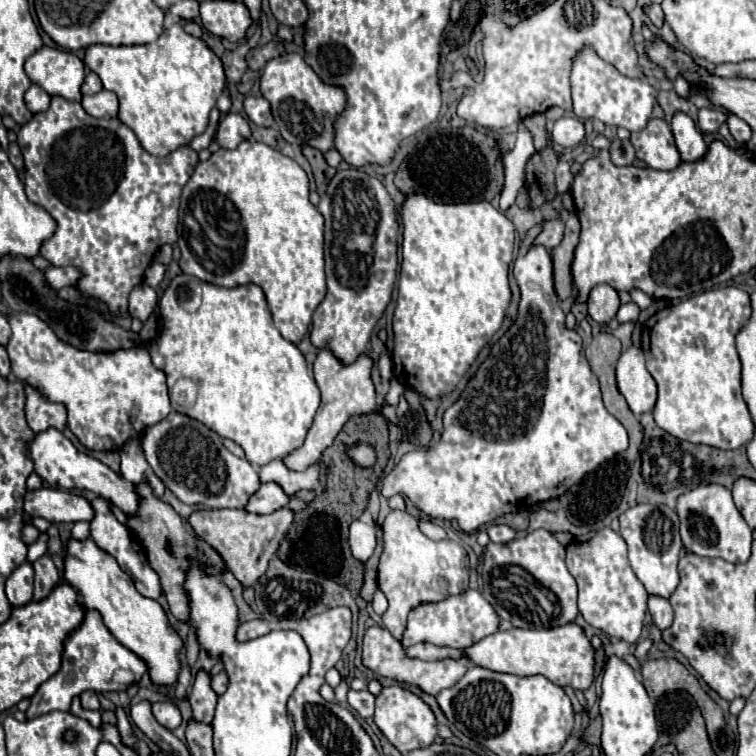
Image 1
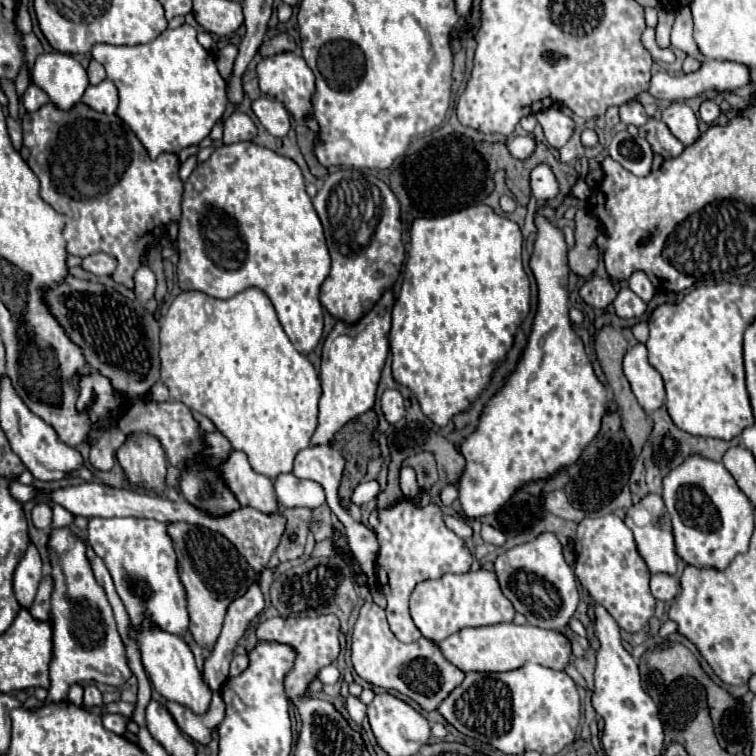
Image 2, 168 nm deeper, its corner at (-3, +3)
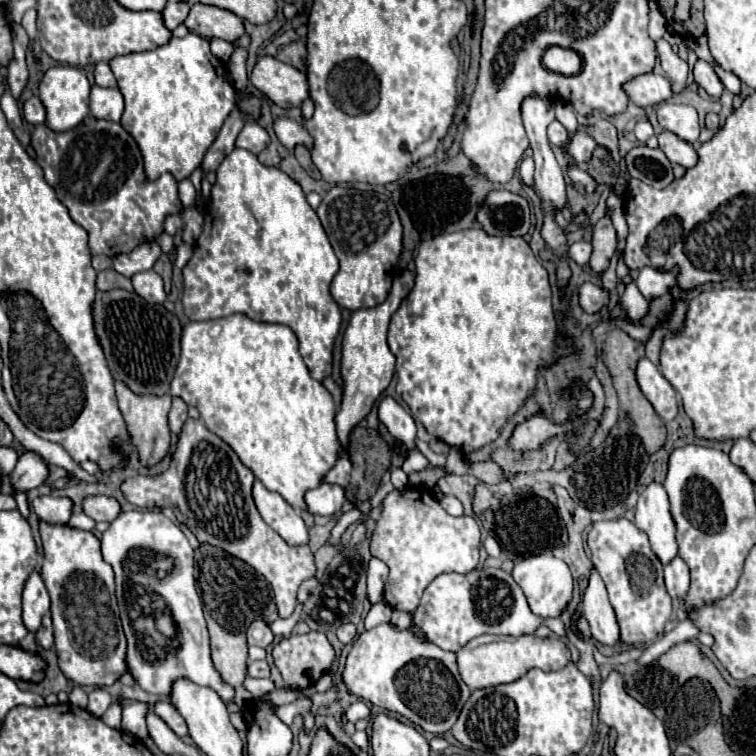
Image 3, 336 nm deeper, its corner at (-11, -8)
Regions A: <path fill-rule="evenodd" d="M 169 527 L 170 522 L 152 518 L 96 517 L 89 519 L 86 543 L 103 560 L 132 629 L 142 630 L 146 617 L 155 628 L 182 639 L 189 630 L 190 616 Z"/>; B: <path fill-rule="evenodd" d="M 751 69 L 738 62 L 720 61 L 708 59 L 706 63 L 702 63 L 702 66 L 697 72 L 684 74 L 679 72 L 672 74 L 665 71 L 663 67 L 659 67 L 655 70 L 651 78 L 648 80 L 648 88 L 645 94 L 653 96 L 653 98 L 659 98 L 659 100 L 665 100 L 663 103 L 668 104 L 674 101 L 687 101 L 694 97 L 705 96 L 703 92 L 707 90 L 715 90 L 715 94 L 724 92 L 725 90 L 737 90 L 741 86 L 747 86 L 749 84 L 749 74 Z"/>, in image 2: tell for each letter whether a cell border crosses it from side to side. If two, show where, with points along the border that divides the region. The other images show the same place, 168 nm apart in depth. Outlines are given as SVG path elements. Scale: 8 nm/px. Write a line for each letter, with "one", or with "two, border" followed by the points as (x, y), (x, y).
A: one
B: one

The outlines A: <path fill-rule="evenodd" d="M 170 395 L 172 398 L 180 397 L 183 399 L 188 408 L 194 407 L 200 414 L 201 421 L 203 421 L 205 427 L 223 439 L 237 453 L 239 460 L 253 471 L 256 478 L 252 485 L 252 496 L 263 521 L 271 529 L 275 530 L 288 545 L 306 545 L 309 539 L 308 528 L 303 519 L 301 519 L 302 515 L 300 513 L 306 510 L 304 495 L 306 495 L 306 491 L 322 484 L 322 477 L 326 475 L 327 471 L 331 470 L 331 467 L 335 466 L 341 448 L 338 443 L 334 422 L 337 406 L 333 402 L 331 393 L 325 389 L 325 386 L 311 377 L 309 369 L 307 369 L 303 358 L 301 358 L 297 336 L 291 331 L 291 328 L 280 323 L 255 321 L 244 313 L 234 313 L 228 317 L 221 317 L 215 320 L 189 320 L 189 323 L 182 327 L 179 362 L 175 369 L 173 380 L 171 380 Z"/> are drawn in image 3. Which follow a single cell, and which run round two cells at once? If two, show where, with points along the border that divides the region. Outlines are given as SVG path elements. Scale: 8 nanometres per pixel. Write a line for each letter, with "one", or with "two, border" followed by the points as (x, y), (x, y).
A: two, border (256, 478), (270, 490), (278, 492), (299, 512)

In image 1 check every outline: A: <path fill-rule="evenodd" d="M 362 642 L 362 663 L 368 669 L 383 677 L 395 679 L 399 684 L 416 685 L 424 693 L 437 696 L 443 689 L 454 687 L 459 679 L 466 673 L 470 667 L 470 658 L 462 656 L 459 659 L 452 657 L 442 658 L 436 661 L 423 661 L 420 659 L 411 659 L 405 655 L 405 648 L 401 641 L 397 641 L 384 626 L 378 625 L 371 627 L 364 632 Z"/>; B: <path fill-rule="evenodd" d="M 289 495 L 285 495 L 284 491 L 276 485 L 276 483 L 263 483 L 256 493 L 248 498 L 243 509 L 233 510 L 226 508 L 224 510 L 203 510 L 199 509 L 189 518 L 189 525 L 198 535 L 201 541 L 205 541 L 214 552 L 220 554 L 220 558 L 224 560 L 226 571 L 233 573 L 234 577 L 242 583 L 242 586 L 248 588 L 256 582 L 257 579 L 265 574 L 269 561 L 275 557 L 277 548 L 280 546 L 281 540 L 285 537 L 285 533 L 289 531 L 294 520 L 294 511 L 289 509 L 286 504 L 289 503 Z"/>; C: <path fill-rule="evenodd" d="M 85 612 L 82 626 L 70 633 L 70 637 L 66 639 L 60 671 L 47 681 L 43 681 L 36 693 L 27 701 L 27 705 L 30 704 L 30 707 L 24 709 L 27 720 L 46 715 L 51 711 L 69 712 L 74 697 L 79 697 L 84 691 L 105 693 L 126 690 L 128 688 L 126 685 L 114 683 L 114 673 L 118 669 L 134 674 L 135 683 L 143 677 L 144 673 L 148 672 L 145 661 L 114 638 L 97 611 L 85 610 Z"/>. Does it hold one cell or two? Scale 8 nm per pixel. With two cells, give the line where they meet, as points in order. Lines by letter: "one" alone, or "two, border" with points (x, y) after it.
A: one
B: two, border (285, 506), (281, 506), (268, 513), (254, 513), (242, 509)
C: one

